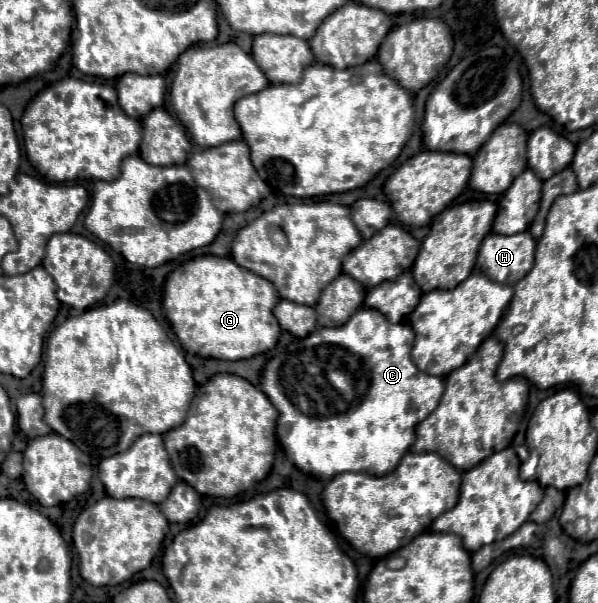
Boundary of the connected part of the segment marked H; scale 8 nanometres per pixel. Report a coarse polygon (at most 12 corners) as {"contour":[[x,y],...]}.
{"contour":[[528,231],[486,235],[478,267],[496,283],[518,283],[534,263]]}

